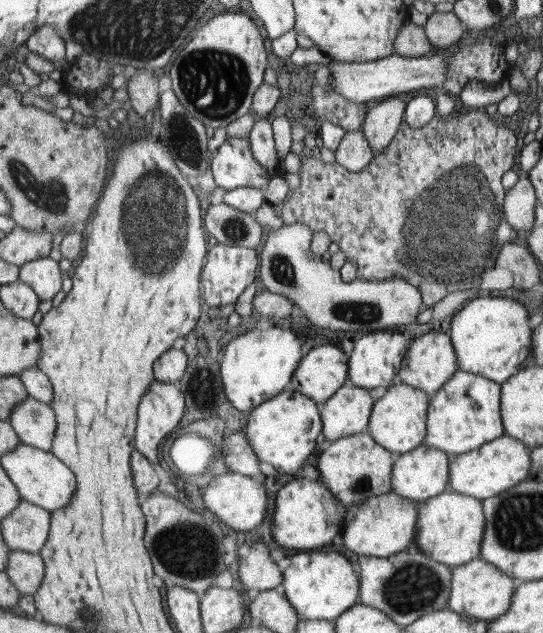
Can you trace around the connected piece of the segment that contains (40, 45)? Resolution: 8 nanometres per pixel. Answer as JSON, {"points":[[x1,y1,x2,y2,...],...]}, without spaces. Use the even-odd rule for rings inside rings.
{"points":[[52,25,43,26,38,29,36,33,31,35,26,44,31,53,36,53,44,57,44,59,48,59,48,61,66,61,65,65,63,65,61,69,58,69,62,72,66,71,71,65,65,55,66,45,64,45,64,41,58,37,58,33,54,31]]}

